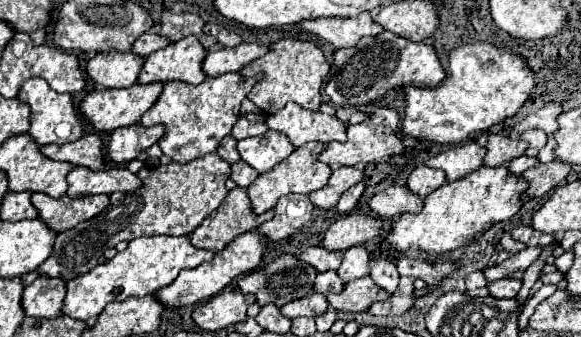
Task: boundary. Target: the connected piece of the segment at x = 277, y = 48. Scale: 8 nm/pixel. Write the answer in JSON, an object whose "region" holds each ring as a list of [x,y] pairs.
{"region":[[[281,39],[277,43],[269,45],[269,53],[265,57],[259,57],[245,65],[241,69],[245,77],[253,77],[257,73],[263,73],[263,79],[259,79],[249,93],[249,99],[265,113],[277,113],[285,107],[287,101],[293,101],[305,109],[317,111],[321,105],[321,87],[329,73],[329,63],[325,61],[321,49],[311,41],[299,41],[299,39]]]}

